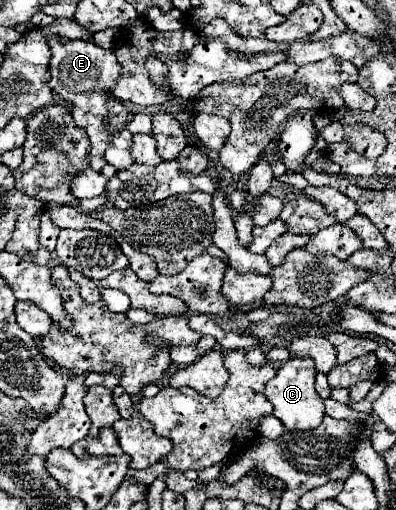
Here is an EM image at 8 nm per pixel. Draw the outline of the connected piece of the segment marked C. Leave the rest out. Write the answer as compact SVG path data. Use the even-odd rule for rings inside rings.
M290 358L284 366L276 372L276 376L266 384L266 396L274 406L274 416L280 418L284 430L312 430L320 426L324 418L324 400L314 390L314 376L316 368L312 358Z

